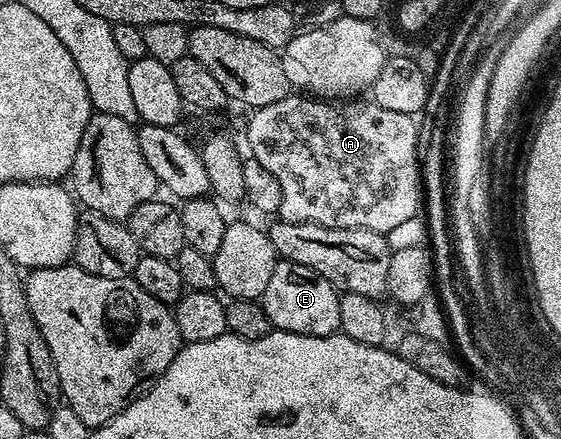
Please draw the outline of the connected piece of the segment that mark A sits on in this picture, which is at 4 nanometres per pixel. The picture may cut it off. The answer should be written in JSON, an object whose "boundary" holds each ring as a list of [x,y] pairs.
{"boundary":[[[291,95],[280,99],[280,103],[268,103],[268,107],[260,107],[249,115],[250,122],[246,125],[246,141],[250,144],[249,156],[255,157],[272,176],[280,183],[280,207],[277,216],[283,221],[292,223],[312,223],[333,229],[367,229],[380,234],[387,234],[392,227],[400,227],[407,219],[419,216],[420,202],[424,193],[420,188],[420,145],[418,149],[418,125],[413,116],[400,111],[388,111],[388,107],[380,107],[373,99],[345,99],[335,103],[333,100],[315,99],[310,95]]]}

